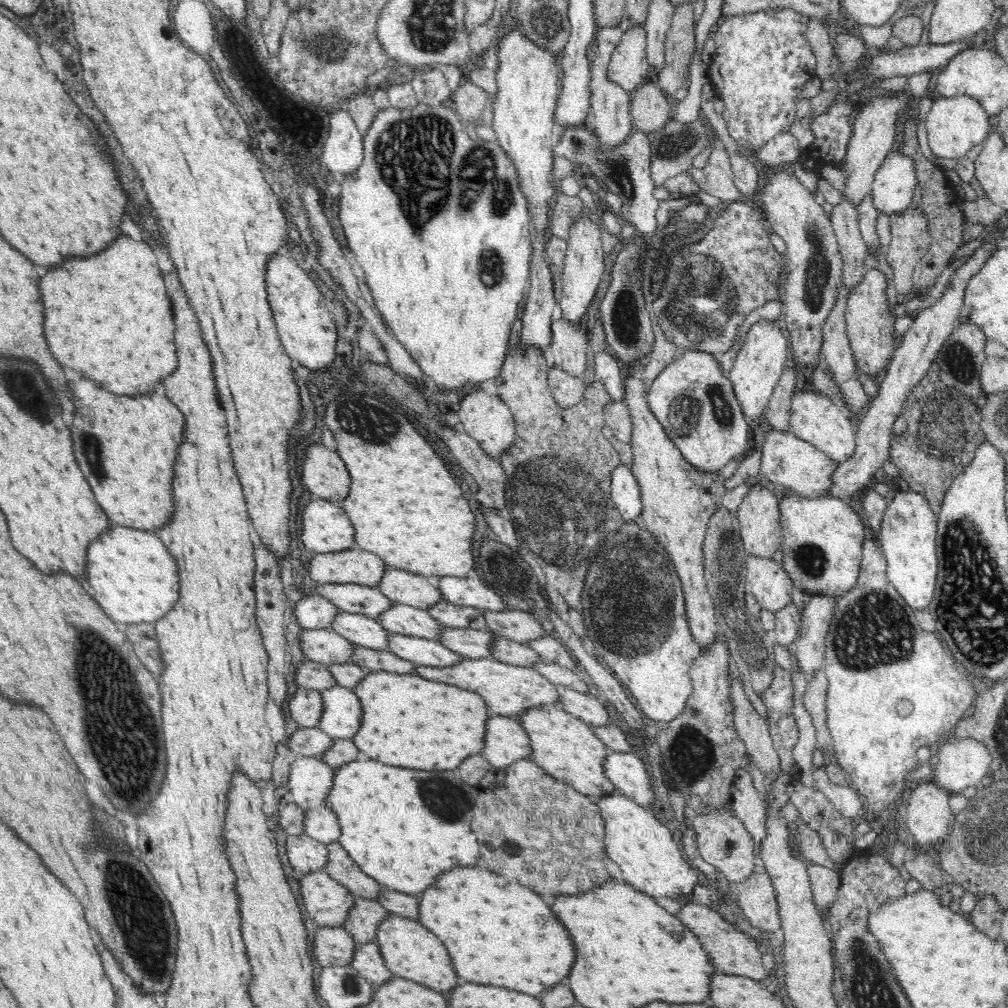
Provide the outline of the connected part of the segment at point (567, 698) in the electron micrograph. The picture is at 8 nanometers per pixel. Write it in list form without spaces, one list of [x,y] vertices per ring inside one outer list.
[[[559,686],[559,706],[590,726],[608,725],[608,710],[590,692],[578,692],[572,687]]]

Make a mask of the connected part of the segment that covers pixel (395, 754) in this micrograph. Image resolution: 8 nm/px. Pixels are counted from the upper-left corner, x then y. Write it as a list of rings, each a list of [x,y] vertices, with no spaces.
[[[371,671],[353,688],[362,709],[362,722],[351,738],[362,757],[390,766],[418,770],[452,770],[464,758],[482,750],[486,720],[490,717],[485,700],[475,692],[426,680],[418,674]]]

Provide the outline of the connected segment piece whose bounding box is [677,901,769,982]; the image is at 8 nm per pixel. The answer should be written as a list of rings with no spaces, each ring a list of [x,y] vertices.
[[[682,902],[683,908],[678,912],[677,918],[686,928],[696,935],[702,949],[709,954],[711,963],[714,965],[716,973],[726,974],[728,976],[744,976],[756,982],[760,982],[769,977],[762,964],[762,951],[759,943],[736,928],[730,925],[724,918],[710,909],[709,906],[700,903],[688,904]]]

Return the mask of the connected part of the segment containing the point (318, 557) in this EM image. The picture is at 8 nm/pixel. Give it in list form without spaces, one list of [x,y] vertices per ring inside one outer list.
[[[357,547],[342,552],[315,553],[308,564],[314,582],[354,583],[370,587],[378,586],[387,567],[378,555]]]

